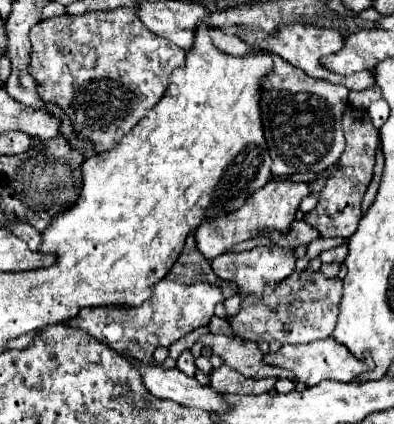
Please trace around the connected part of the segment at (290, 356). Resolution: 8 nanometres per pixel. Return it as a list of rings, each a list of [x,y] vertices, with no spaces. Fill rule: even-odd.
[[[334,337],[322,339],[322,341],[304,343],[304,345],[282,345],[276,353],[268,353],[264,357],[264,361],[268,365],[276,365],[276,367],[284,367],[284,369],[292,371],[296,375],[296,381],[302,381],[308,387],[318,385],[324,379],[354,381],[360,373],[374,368],[374,362],[368,353],[366,353],[364,361],[362,359],[356,359],[354,355],[348,353],[348,349],[344,345],[340,345],[338,341],[334,341]]]

